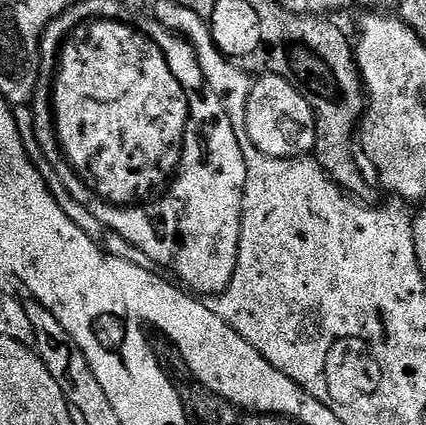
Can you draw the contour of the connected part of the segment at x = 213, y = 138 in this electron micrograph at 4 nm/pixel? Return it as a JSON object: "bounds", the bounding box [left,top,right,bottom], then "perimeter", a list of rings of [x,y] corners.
{"bounds":[95,20,247,294],"perimeter":[[[158,20],[151,24],[150,38],[162,48],[167,65],[185,90],[191,111],[183,135],[179,170],[166,191],[154,202],[142,206],[116,206],[103,202],[95,216],[104,229],[116,231],[138,250],[144,251],[152,265],[168,268],[172,272],[170,275],[192,293],[218,294],[231,281],[239,253],[247,163],[243,161],[237,142],[237,125],[226,113],[221,98],[214,96],[203,81],[191,43]]]}

